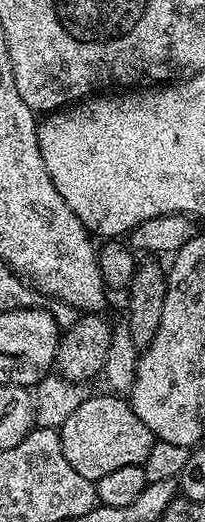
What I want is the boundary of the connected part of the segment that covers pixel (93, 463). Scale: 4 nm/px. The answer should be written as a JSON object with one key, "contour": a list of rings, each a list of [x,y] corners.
{"contour":[[[117,394],[104,395],[86,395],[85,401],[59,429],[63,458],[67,458],[73,469],[83,474],[83,478],[94,482],[103,478],[103,474],[111,474],[111,470],[120,470],[122,466],[144,465],[155,443],[153,432],[143,426],[128,399]]]}

